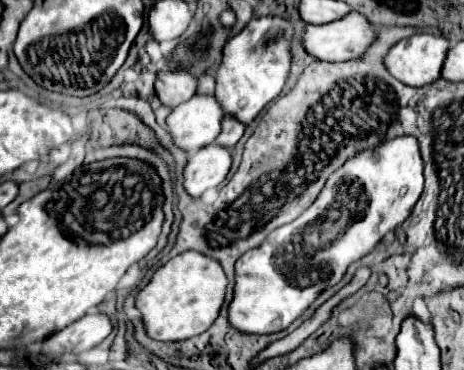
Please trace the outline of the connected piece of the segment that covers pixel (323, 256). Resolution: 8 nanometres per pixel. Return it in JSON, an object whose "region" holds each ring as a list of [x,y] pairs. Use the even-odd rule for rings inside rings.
{"region":[[[399,136],[387,140],[375,148],[365,148],[347,158],[347,162],[329,176],[317,200],[297,220],[273,230],[259,248],[245,252],[243,258],[235,262],[233,300],[227,308],[229,324],[243,334],[273,334],[285,330],[293,320],[297,320],[303,314],[303,310],[325,288],[341,280],[351,262],[371,252],[389,230],[399,226],[409,216],[421,192],[423,192],[423,158],[419,142],[413,136]],[[311,228],[313,230],[317,228],[319,232],[327,230],[329,236],[331,232],[335,232],[335,236],[329,240],[327,236],[325,238],[311,236]]]}

